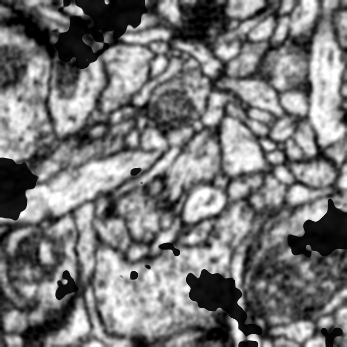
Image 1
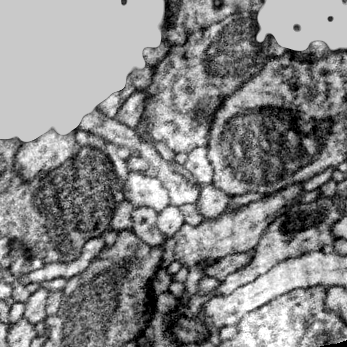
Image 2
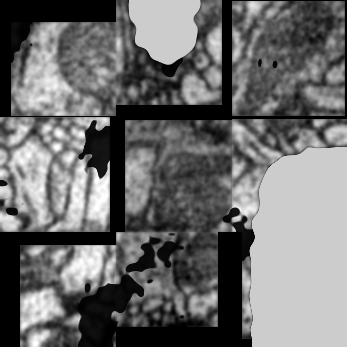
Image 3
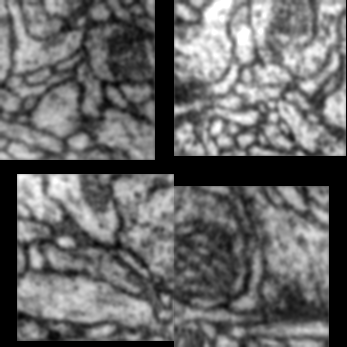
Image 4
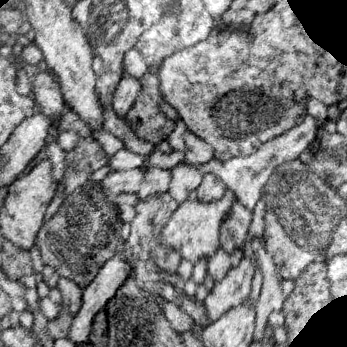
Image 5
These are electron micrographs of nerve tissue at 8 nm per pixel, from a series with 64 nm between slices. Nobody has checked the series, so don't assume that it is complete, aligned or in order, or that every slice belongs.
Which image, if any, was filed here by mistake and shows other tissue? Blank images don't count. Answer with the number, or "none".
none

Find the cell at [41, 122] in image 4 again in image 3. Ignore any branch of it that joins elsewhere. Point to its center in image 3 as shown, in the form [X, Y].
[30, 164]

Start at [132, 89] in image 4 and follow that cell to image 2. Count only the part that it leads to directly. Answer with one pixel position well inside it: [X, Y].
[124, 219]

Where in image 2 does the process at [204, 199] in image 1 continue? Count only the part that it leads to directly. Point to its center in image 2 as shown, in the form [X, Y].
[170, 221]

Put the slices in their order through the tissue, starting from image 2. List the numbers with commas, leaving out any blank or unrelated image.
2, 3, 5, 1, 4

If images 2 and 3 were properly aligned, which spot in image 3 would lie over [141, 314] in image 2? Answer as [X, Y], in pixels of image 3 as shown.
[309, 92]

